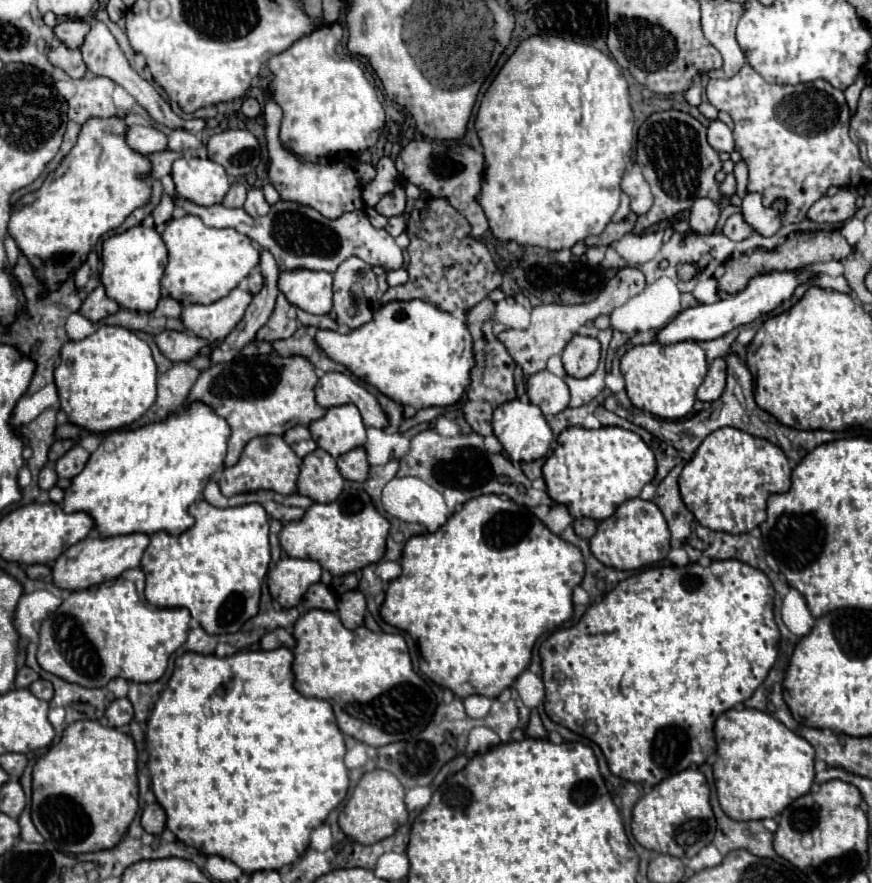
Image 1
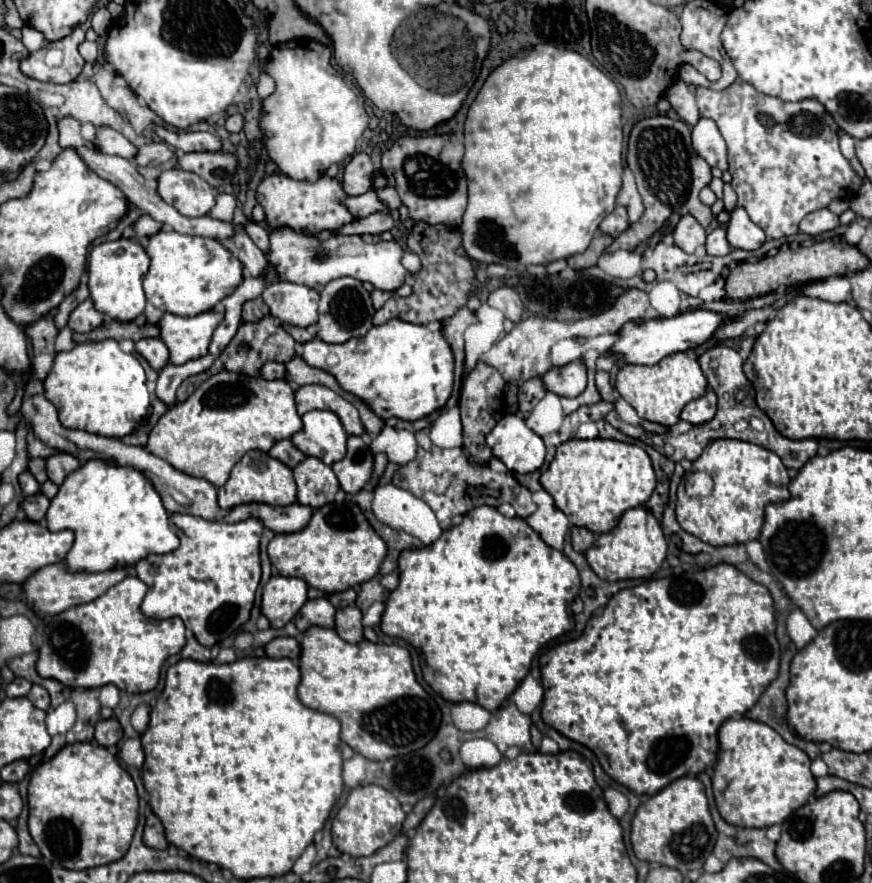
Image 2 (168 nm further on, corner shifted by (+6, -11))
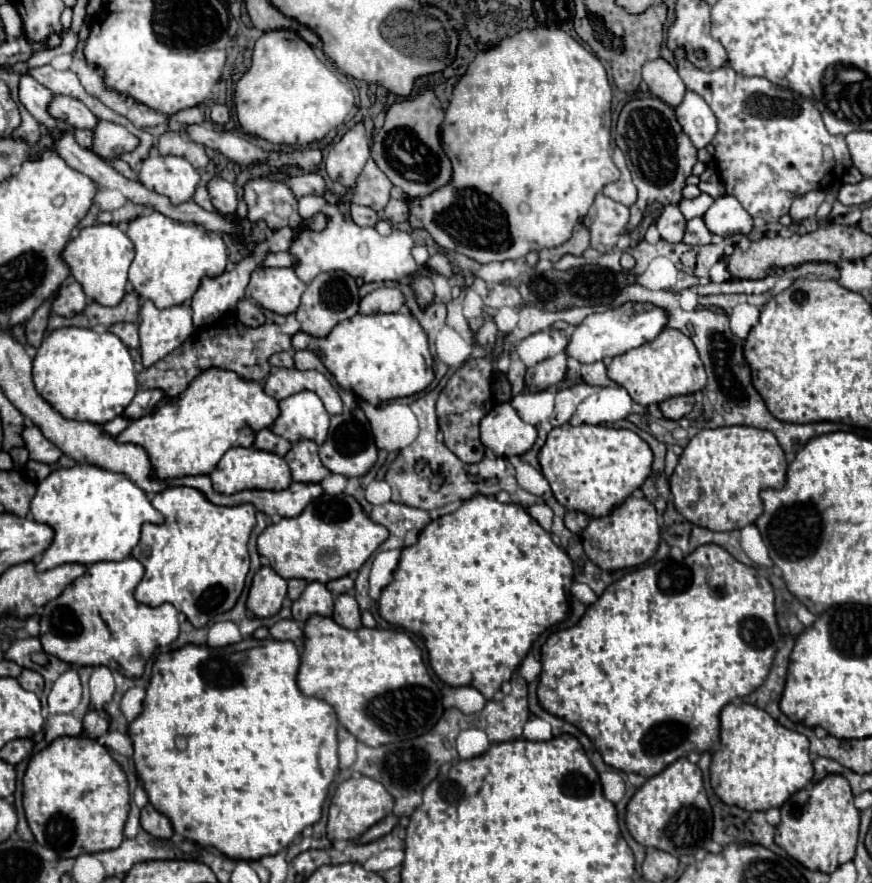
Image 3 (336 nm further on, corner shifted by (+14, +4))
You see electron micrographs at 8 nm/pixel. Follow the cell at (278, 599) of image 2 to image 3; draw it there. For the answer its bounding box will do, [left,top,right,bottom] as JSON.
[246,567,288,619]

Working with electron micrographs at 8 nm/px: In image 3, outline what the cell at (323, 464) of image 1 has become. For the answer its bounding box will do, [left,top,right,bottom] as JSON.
[284,439,330,483]

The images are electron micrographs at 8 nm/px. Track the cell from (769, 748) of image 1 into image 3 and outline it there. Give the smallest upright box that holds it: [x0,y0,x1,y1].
[710,703,814,811]

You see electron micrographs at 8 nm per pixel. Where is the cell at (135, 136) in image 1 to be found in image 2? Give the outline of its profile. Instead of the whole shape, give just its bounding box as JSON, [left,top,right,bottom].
[96,128,138,160]

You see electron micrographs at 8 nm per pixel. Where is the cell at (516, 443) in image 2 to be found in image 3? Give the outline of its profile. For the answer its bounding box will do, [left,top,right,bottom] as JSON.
[480,403,536,457]

